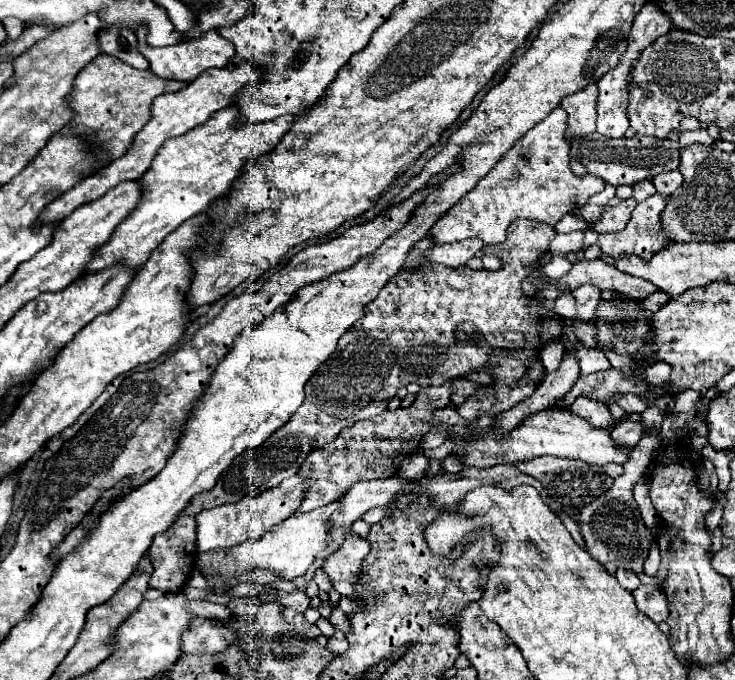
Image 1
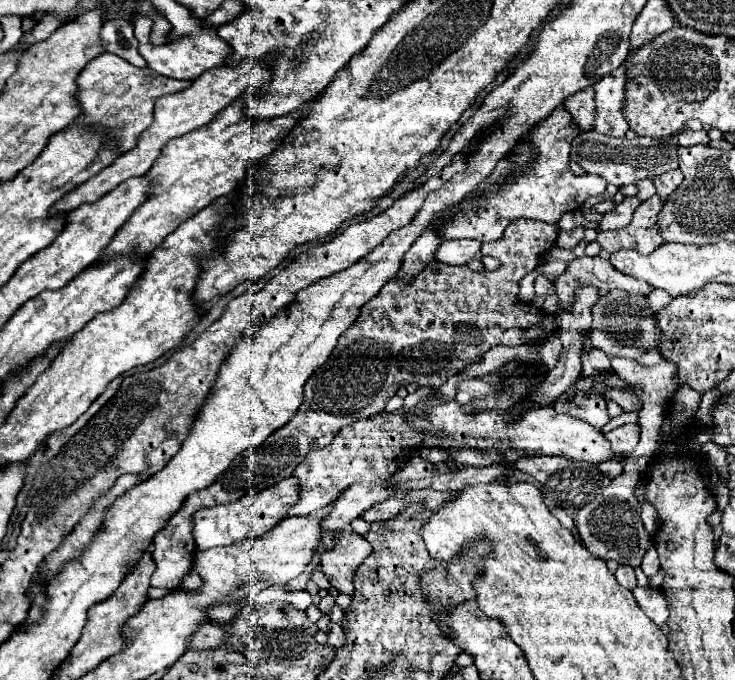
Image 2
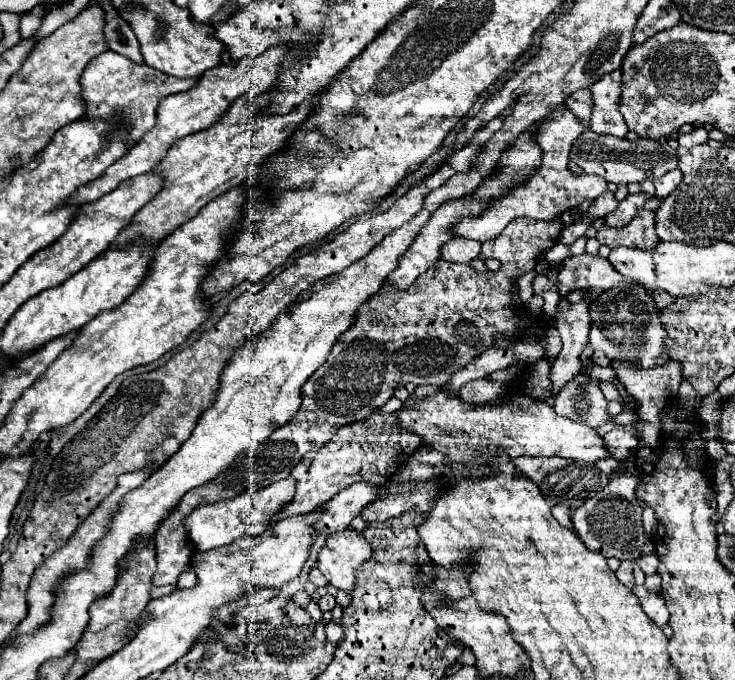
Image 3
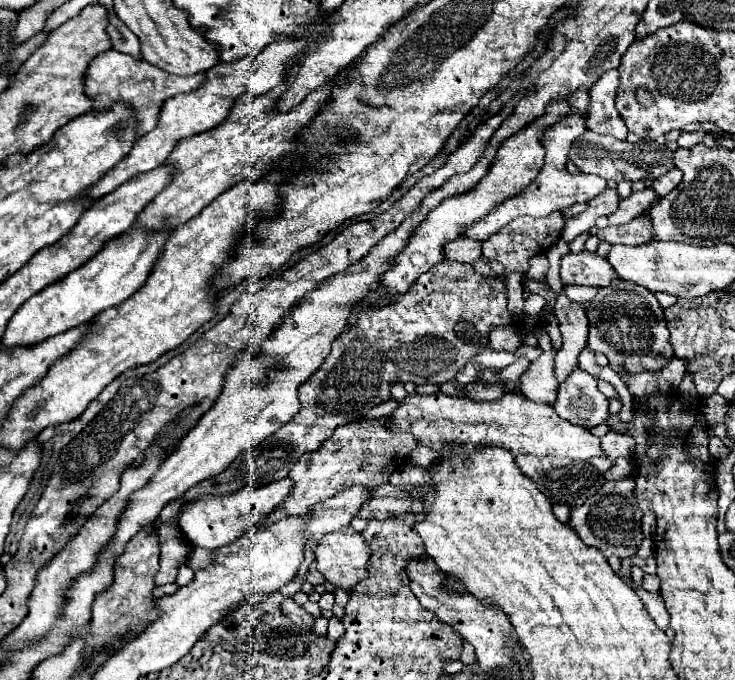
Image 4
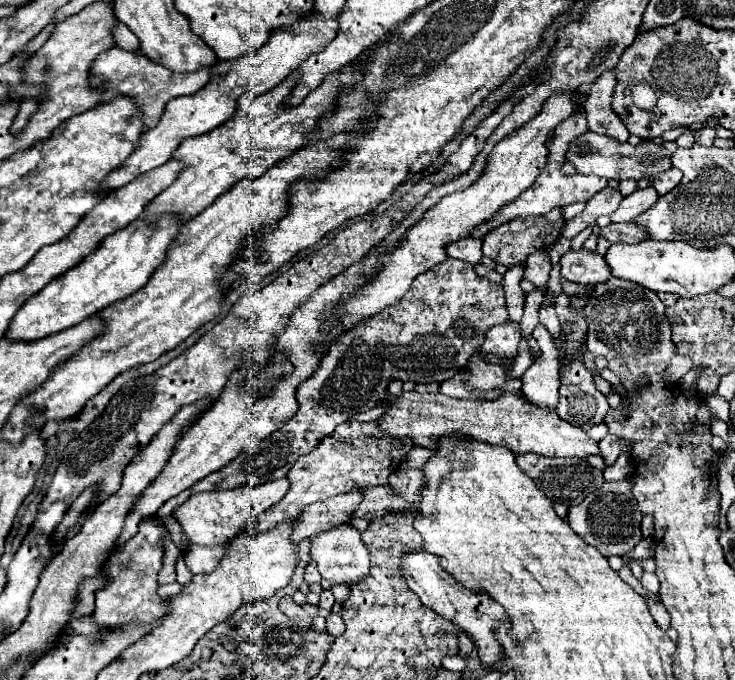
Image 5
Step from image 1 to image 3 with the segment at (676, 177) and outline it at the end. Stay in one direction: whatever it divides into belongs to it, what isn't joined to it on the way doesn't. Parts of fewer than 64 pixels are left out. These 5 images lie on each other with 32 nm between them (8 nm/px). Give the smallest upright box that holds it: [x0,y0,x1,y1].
[654,168,682,198]

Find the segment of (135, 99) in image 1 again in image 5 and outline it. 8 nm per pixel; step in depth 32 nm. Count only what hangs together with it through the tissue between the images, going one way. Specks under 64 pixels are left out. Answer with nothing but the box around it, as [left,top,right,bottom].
[92,46,212,128]

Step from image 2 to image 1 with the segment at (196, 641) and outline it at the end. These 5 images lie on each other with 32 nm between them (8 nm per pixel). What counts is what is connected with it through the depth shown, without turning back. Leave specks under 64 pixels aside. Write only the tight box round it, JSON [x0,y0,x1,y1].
[182,618,236,654]

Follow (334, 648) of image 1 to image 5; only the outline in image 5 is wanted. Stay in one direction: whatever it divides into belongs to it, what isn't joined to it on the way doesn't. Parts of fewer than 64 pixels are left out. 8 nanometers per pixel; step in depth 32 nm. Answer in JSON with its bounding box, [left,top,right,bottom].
[326,612,344,636]

